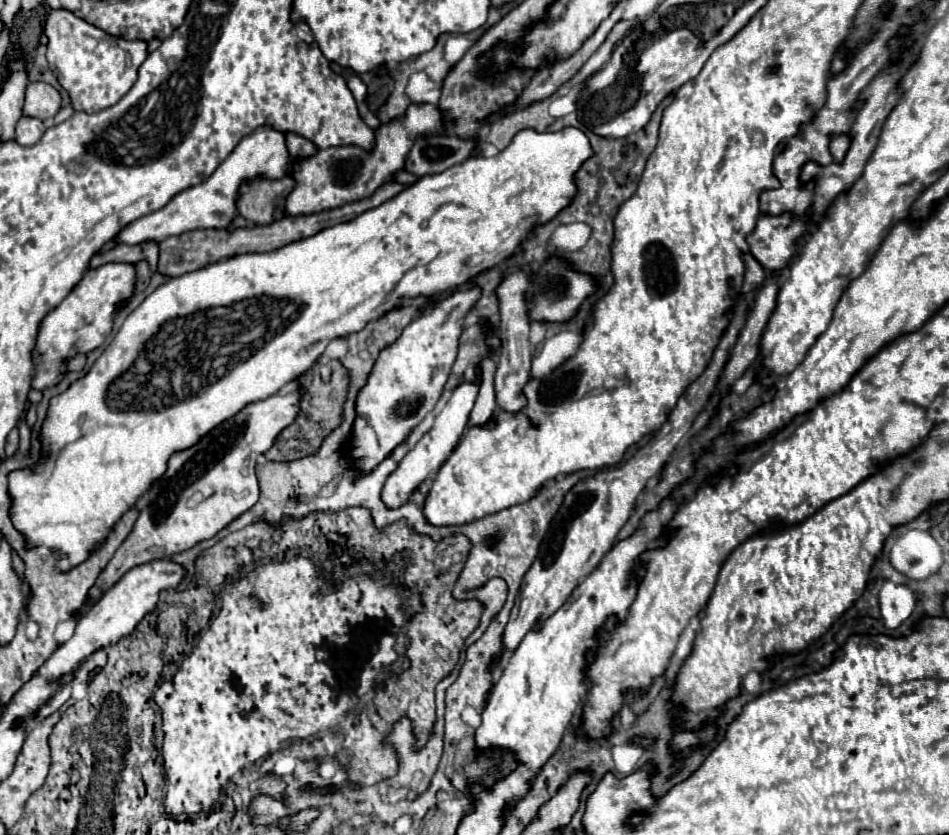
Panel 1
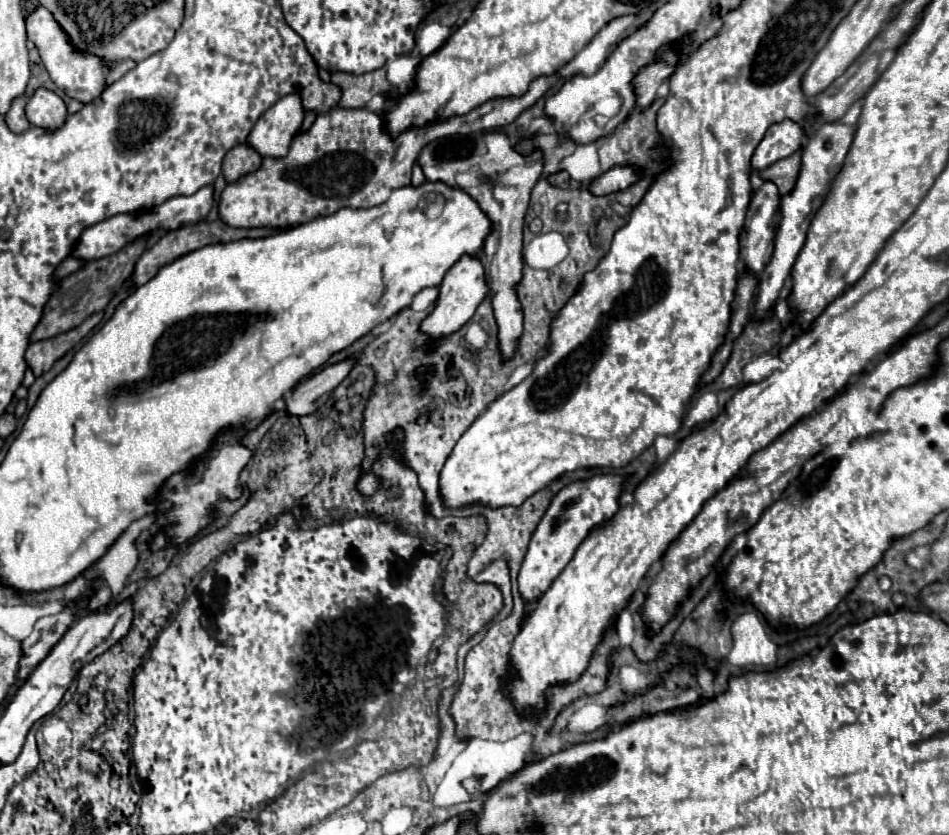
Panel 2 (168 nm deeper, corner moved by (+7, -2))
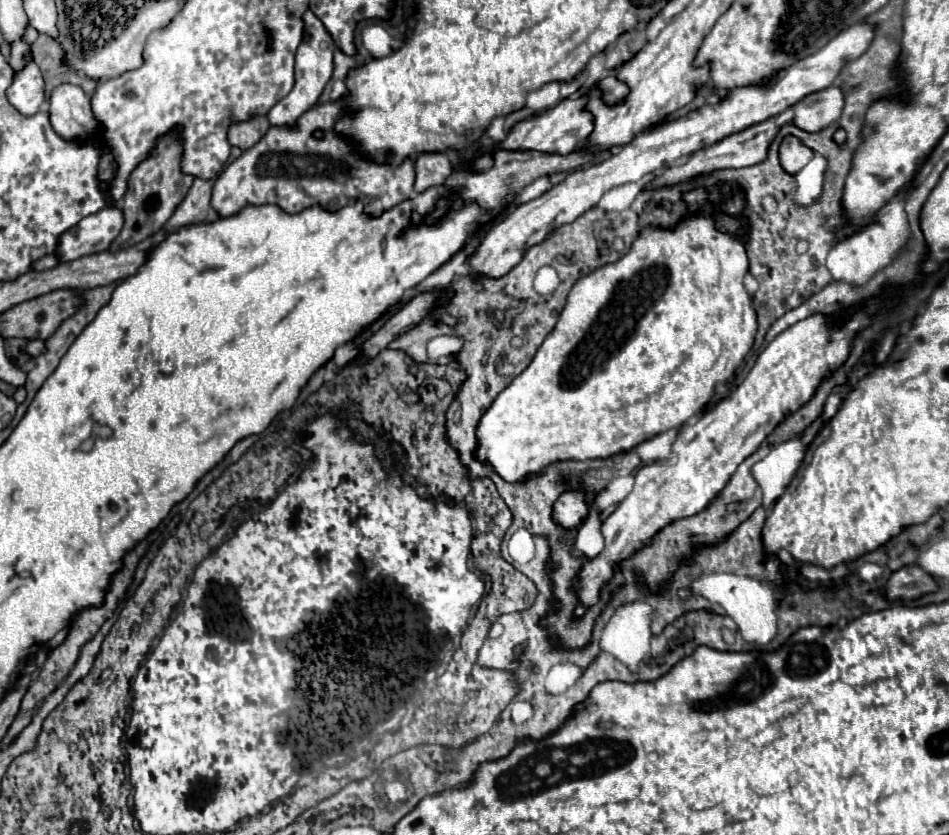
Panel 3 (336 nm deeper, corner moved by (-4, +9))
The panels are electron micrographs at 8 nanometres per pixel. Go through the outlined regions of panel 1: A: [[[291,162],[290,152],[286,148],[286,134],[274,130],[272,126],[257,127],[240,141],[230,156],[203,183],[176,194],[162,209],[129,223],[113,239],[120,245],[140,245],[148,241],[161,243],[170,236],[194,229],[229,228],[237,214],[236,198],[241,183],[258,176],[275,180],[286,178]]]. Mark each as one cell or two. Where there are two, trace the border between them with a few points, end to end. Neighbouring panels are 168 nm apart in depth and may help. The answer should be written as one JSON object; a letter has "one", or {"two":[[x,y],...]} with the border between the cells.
{"A":"one"}

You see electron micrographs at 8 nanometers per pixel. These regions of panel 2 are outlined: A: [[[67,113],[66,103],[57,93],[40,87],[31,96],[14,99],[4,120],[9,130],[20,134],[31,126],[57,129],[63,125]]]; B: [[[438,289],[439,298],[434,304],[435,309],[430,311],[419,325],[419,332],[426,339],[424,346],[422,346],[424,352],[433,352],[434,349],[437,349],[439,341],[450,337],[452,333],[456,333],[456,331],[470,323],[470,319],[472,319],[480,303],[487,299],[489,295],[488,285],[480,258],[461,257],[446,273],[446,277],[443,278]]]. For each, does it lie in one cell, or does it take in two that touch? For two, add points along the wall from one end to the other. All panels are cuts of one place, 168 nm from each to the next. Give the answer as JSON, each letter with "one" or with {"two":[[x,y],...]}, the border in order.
{"A":{"two":[[27,97],[24,104],[24,115],[32,125]]},"B":"one"}

